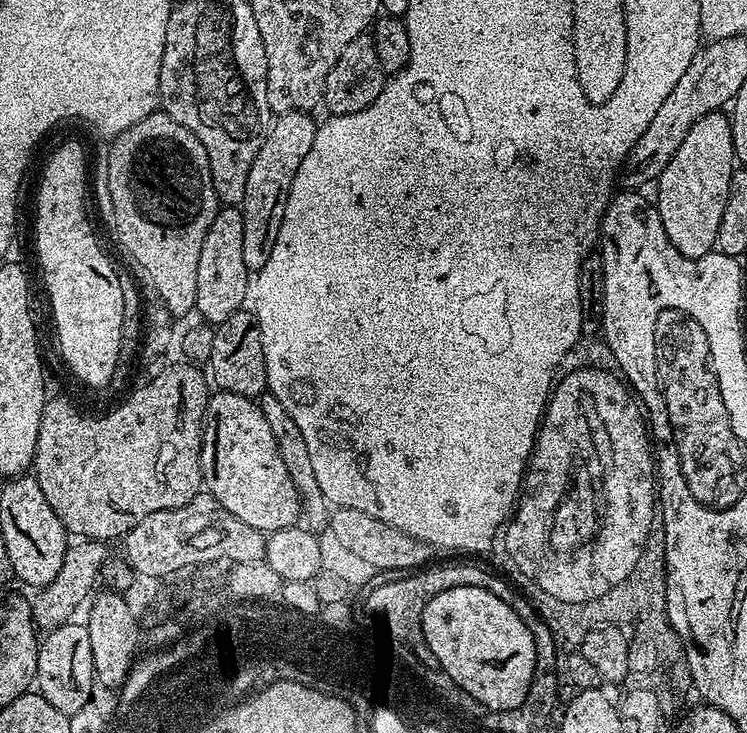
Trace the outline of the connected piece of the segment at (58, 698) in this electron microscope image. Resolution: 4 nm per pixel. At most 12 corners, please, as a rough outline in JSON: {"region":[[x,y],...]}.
{"region":[[60,624],[39,641],[34,681],[72,716],[96,683],[90,634]]}

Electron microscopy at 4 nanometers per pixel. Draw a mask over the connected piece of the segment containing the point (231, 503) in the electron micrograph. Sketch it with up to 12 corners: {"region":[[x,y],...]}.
{"region":[[209,395],[206,491],[267,534],[301,519],[255,399]]}

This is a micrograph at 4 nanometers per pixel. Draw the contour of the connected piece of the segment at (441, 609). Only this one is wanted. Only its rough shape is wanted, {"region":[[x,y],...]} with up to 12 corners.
{"region":[[454,586],[418,628],[481,707],[522,706],[534,638],[503,595]]}

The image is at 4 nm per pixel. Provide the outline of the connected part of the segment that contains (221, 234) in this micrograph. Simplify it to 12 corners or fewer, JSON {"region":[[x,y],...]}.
{"region":[[217,211],[198,257],[195,311],[213,326],[245,307],[244,214]]}

